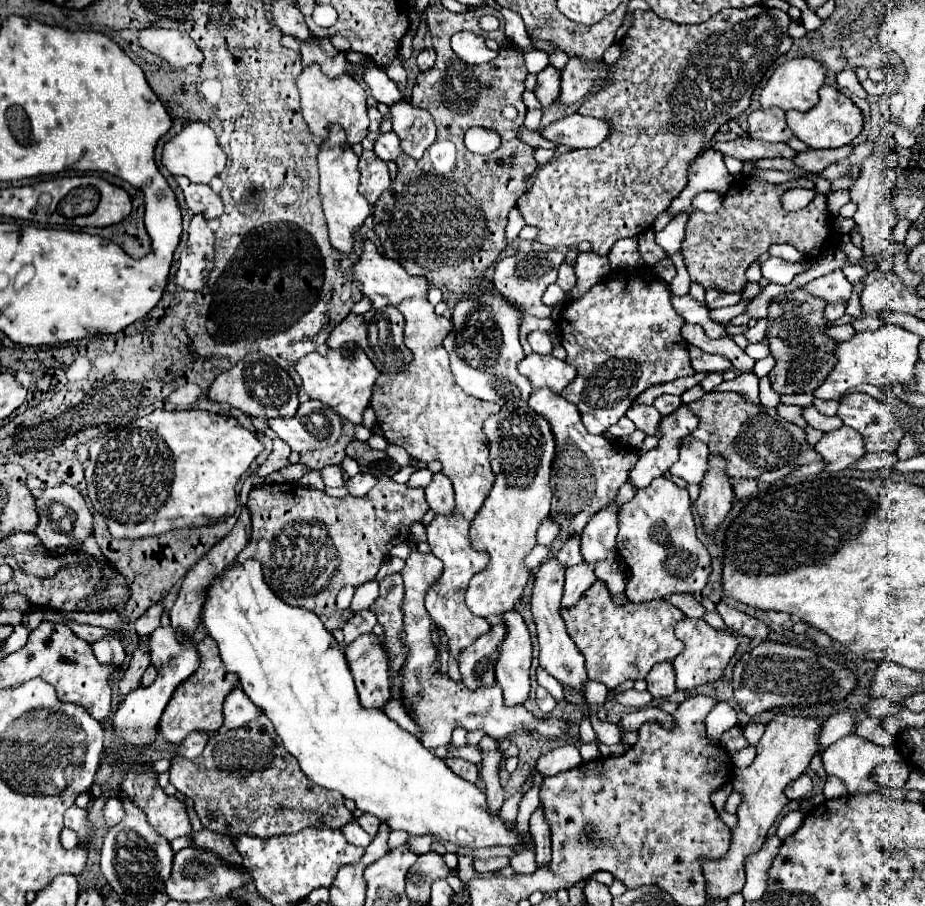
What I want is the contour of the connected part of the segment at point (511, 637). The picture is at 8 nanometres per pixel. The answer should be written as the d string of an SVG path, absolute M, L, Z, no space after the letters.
M517 610L503 614L503 620L507 622L507 636L501 642L501 656L497 662L497 682L503 688L503 704L505 706L519 706L525 704L525 700L529 698L529 668L531 668L531 638L529 638L529 630L523 622L523 618L519 616Z

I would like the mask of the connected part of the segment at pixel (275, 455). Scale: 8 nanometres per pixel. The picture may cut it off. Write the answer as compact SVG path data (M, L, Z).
M273 438L273 452L269 454L269 458L259 466L259 470L255 472L257 478L265 478L267 474L271 474L273 470L281 470L285 466L289 466L289 454L291 448L287 446L287 442L283 442L281 438Z

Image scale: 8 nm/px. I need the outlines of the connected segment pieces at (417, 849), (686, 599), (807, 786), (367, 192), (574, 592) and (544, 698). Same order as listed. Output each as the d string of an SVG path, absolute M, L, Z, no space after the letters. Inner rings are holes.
M409 836L409 840L405 842L405 846L415 852L415 854L423 854L423 852L429 852L431 850L431 842L433 838L431 836Z
M671 594L665 600L679 608L687 618L703 618L705 614L705 608L691 594Z
M801 774L797 780L793 780L787 788L785 788L785 796L789 800L805 800L809 794L811 794L811 788L813 788L813 782L807 774Z
M363 152L359 160L359 170L361 170L361 184L359 192L367 198L369 204L375 204L379 194L389 188L391 178L387 164L375 156L375 152Z
M581 562L581 564L577 564L565 572L565 590L563 590L561 608L573 608L579 602L579 596L587 588L591 588L591 584L597 582L593 568L595 566L583 566L583 562Z
M539 686L535 694L537 694L537 706L541 708L541 712L543 712L543 714L549 714L549 712L557 706L557 700L555 700L555 698L545 690L545 688L541 688L541 686Z

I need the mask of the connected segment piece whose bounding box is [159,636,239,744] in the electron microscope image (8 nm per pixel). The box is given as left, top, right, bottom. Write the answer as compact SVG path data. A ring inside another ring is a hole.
M205 638L197 644L197 654L199 654L199 670L191 674L173 694L171 702L167 704L167 710L161 716L159 722L159 732L163 740L171 744L179 744L183 738L187 738L191 732L207 732L213 734L223 726L223 714L221 714L221 704L225 696L239 684L239 678L231 672L225 670L225 664L219 656L219 648L213 642L213 638Z

